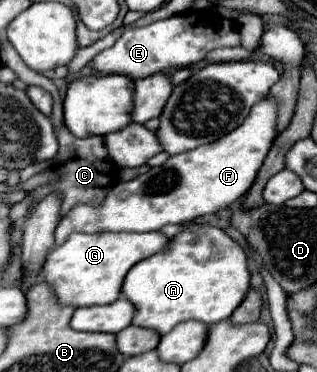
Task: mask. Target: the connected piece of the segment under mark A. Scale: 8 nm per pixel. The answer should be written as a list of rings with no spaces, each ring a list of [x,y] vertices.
[[[195,224],[171,238],[167,250],[137,262],[125,278],[123,296],[137,308],[133,324],[141,328],[153,328],[163,336],[185,320],[201,320],[205,324],[227,320],[231,312],[239,306],[239,300],[247,296],[247,288],[251,288],[251,272],[247,268],[247,256],[243,248],[221,228],[213,228],[209,224]]]

